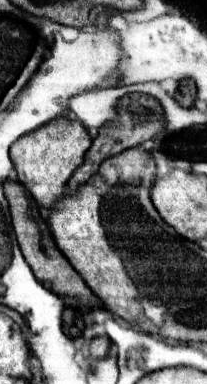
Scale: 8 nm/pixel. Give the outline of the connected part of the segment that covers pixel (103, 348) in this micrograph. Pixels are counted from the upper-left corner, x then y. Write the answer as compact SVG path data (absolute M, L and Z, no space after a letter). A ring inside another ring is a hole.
M94 337L92 343L90 343L90 355L94 359L104 357L108 353L108 349L110 349L110 339L108 337Z

